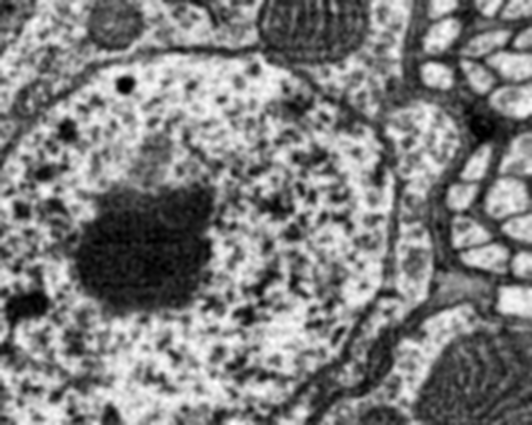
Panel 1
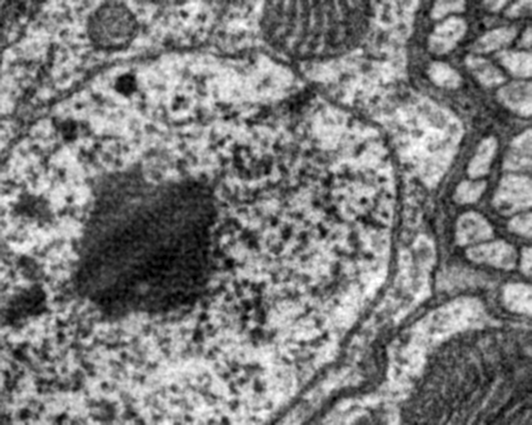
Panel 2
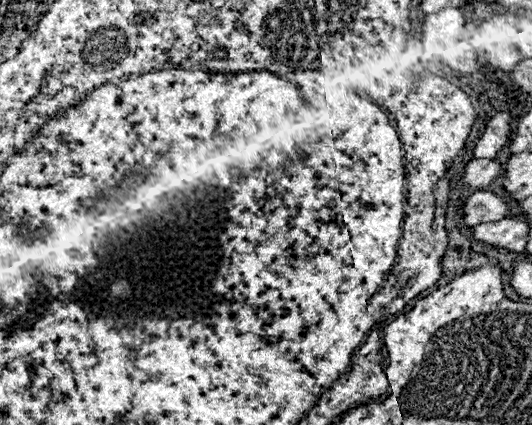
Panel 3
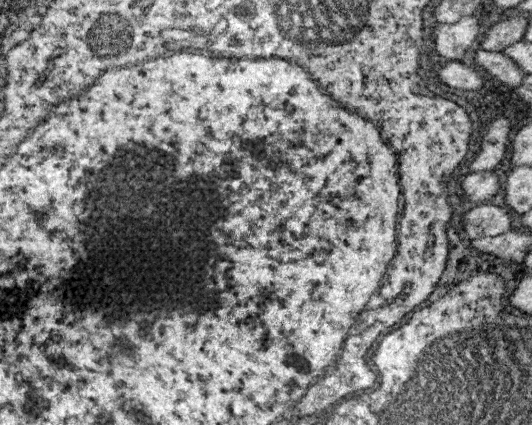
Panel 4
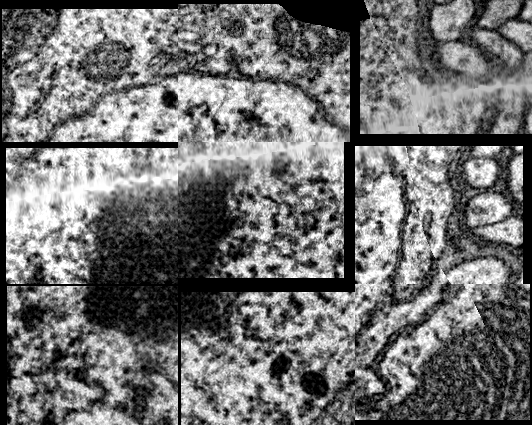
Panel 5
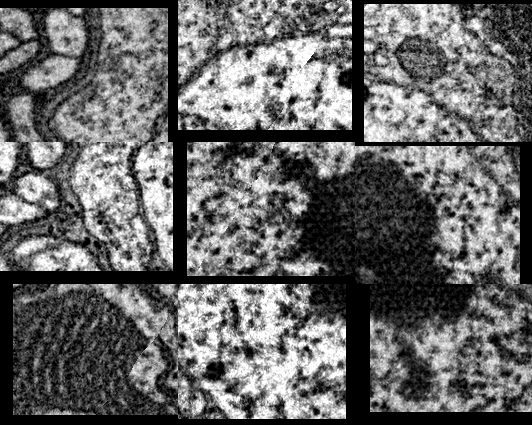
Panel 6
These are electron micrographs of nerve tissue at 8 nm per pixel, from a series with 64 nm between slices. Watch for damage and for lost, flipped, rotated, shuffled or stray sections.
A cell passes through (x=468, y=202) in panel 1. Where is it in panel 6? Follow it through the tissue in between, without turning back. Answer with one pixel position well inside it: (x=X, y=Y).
(x=42, y=154)

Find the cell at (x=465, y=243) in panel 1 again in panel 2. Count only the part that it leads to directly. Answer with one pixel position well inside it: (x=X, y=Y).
(x=471, y=226)

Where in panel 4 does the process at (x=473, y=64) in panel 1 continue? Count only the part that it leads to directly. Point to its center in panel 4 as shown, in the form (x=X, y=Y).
(x=503, y=70)

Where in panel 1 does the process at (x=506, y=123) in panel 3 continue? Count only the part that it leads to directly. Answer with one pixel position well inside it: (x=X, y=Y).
(x=476, y=168)

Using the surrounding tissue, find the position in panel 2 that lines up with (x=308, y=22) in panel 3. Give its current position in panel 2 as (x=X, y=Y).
(x=314, y=6)

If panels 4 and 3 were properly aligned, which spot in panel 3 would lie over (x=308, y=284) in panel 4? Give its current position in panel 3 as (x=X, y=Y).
(x=319, y=294)

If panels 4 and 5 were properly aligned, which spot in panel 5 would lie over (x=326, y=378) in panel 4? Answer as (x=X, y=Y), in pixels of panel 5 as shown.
(x=343, y=398)

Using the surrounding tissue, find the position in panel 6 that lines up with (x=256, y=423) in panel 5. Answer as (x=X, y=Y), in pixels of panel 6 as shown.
(x=273, y=410)

